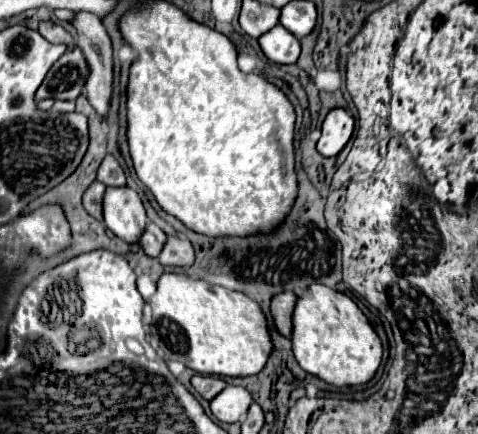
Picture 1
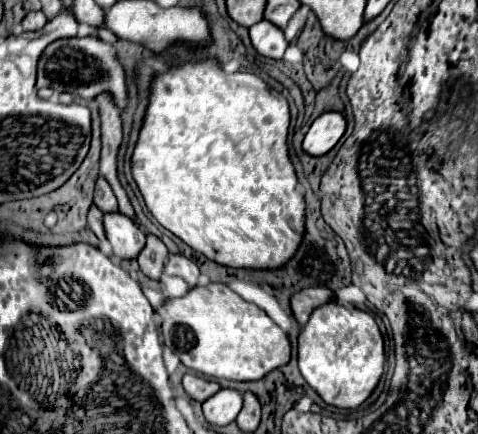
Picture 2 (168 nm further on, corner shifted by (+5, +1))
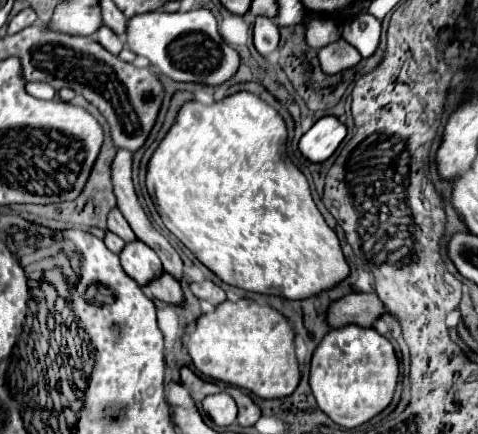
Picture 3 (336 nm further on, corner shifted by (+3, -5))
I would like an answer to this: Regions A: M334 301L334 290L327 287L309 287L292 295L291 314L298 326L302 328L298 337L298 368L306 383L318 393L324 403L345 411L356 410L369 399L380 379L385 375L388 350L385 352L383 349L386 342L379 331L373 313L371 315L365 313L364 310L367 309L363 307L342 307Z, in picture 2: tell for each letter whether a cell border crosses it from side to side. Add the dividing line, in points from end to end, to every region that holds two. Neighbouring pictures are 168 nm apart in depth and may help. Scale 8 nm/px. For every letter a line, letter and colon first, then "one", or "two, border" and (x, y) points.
A: two, border (333, 302), (330, 301), (317, 307), (308, 318), (307, 323), (301, 327)

